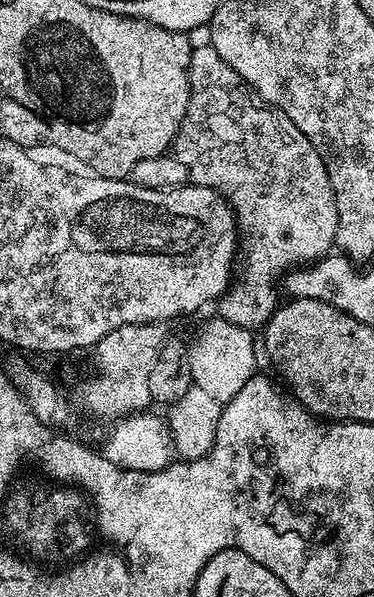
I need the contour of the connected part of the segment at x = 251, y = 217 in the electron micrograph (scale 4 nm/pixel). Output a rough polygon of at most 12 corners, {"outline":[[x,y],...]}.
{"outline":[[197,44],[174,156],[236,218],[218,316],[260,331],[333,252],[318,151]]}

